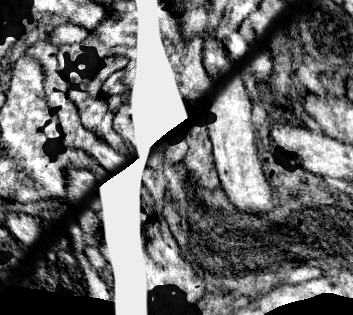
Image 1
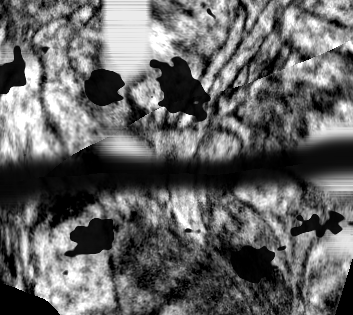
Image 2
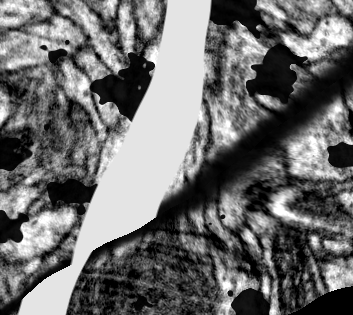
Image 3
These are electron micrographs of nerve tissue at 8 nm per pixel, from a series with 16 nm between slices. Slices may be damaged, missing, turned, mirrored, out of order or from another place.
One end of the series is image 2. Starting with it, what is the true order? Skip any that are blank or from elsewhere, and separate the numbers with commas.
2, 1, 3

